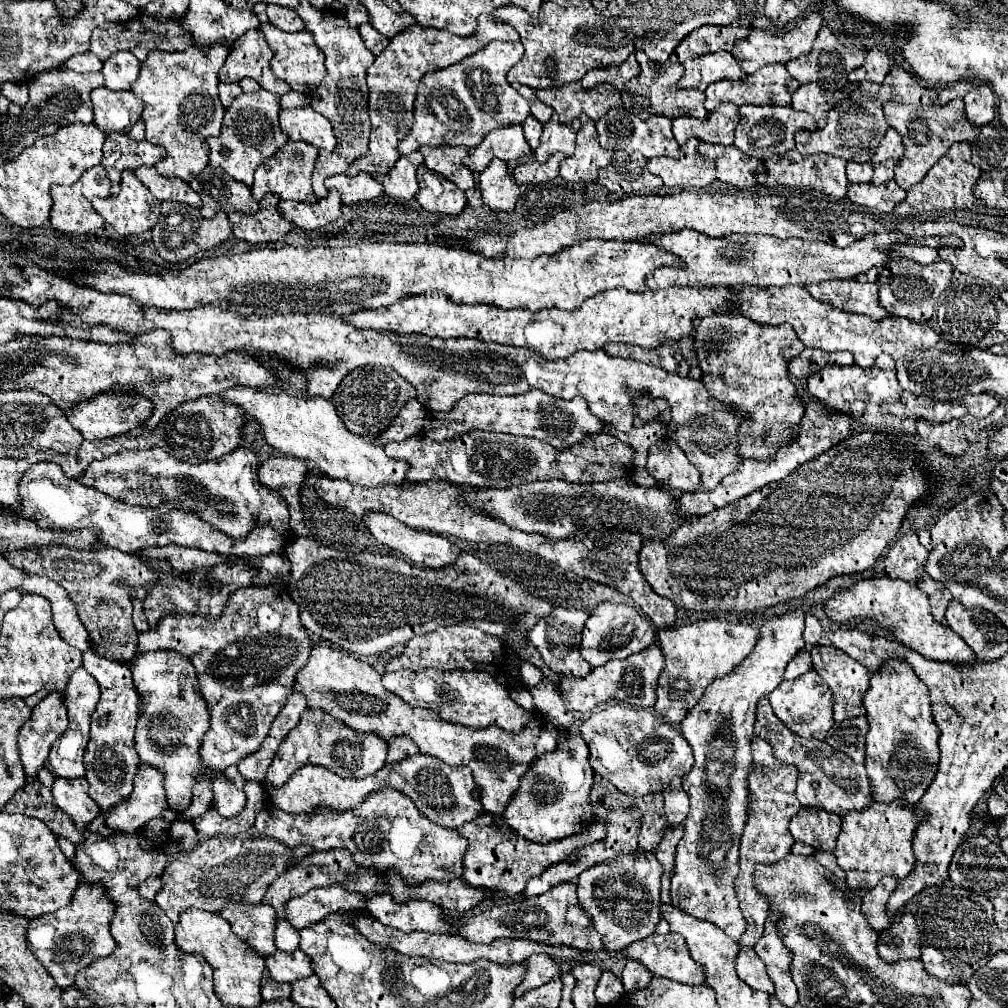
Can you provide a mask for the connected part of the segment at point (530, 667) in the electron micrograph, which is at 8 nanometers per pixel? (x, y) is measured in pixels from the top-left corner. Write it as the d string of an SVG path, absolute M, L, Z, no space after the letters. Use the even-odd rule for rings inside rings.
M522 661L520 667L518 667L518 679L520 679L520 683L522 683L526 689L532 689L532 687L536 687L536 685L544 679L544 673L542 673L542 669L536 667L534 663Z

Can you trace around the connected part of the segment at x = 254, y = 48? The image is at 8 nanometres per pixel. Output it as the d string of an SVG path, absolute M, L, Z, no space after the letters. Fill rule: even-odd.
M252 29L238 37L232 43L232 51L220 69L220 81L222 83L236 83L242 77L252 77L260 83L260 87L284 95L290 91L288 83L276 79L270 71L270 59L272 51L260 33L260 29Z

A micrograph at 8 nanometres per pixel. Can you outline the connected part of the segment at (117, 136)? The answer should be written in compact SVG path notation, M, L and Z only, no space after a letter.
M108 133L102 151L102 165L112 181L112 193L120 191L120 175L124 169L134 171L142 165L152 167L164 157L164 149L160 145L152 145L146 139L136 141L126 133Z

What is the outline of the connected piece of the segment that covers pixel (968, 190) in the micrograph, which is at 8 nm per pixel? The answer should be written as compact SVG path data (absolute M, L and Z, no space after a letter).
M956 143L948 149L948 153L928 171L928 175L914 185L912 189L908 189L908 195L903 202L895 205L893 212L900 215L920 215L923 213L944 213L950 219L960 217L960 211L966 213L966 209L972 209L978 203L978 199L974 197L974 183L976 179L982 175L980 169L976 169L972 165L972 151L968 143Z

